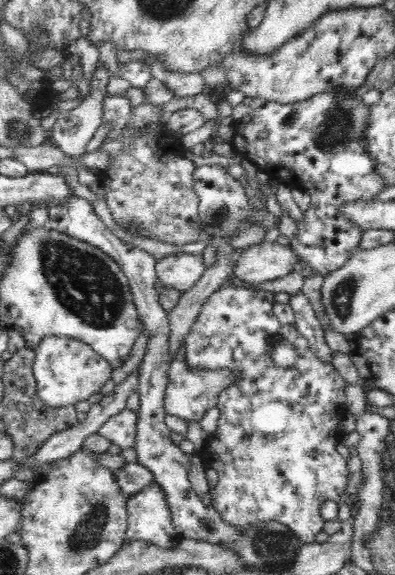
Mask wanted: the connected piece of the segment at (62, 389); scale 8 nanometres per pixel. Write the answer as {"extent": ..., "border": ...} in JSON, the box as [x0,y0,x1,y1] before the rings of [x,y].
{"extent":[33,336,112,411],"border":[[[45,336],[37,349],[33,371],[36,377],[39,396],[53,407],[74,405],[76,410],[88,411],[86,401],[91,395],[101,391],[107,380],[111,379],[112,367],[89,344],[75,337]]]}

